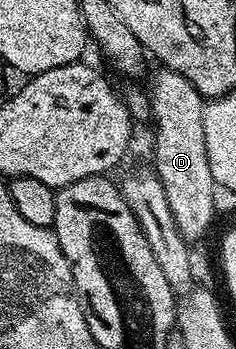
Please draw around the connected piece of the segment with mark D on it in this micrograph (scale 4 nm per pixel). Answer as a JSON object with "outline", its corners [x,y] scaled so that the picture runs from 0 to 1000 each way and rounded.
{"outline":[[[691,189],[619,229],[619,261],[644,307],[640,352],[661,355],[661,473],[653,490],[703,544],[703,579],[720,579],[720,613],[737,613],[737,636],[784,688],[826,693],[881,665],[898,628],[915,619],[915,550],[924,530],[907,499],[890,499],[890,464],[873,453],[873,384],[864,381],[869,278],[771,212]]]}

